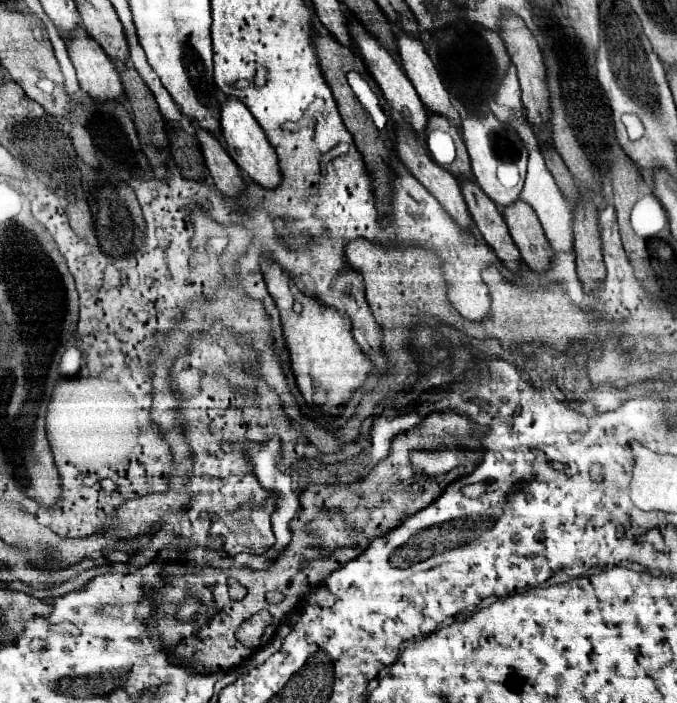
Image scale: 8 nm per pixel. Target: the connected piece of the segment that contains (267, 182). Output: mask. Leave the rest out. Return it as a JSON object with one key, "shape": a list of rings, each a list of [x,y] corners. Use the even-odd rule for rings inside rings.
{"shape":[[[226,97],[226,103],[222,103],[220,123],[222,123],[222,137],[224,137],[224,143],[226,143],[230,157],[254,183],[258,183],[264,189],[274,189],[278,183],[282,183],[282,173],[278,167],[276,151],[244,103],[240,103],[234,97]]]}

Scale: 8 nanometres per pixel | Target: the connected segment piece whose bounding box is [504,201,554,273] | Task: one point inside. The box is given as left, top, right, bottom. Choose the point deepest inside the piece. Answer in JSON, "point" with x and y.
{"point":[525,228]}

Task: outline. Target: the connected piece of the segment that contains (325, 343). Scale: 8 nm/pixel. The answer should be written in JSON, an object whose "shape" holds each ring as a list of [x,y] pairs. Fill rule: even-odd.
{"shape":[[[260,255],[260,271],[266,279],[268,293],[280,311],[282,335],[290,353],[296,383],[302,381],[302,375],[310,375],[314,385],[322,385],[328,391],[326,413],[336,417],[338,409],[350,401],[354,391],[366,383],[370,371],[374,369],[370,357],[362,353],[358,343],[354,343],[350,319],[334,311],[334,307],[318,303],[318,299],[312,295],[304,295],[292,277],[286,275],[286,271],[282,271],[274,259],[270,259],[270,255]]]}

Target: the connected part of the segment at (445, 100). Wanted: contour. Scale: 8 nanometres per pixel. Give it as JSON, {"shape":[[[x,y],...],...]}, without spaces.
{"shape":[[[400,33],[398,51],[400,51],[400,61],[404,67],[404,73],[412,81],[424,107],[430,113],[446,117],[454,127],[458,127],[460,115],[454,109],[454,105],[450,103],[450,95],[444,89],[444,85],[438,77],[438,71],[436,71],[432,59],[426,55],[422,43],[418,39],[412,39],[406,33]]]}

